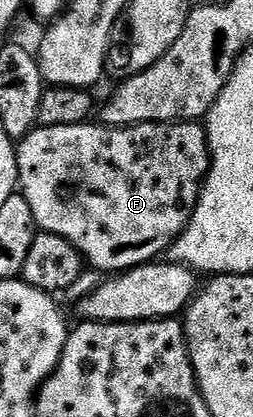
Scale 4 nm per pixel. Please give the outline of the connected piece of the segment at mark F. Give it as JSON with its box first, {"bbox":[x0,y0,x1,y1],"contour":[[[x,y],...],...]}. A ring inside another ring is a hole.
{"bbox":[16,121,209,275],"contour":[[[164,121],[124,127],[110,127],[100,123],[86,123],[71,127],[37,127],[20,138],[16,150],[19,192],[31,206],[31,215],[37,220],[38,230],[54,233],[67,239],[80,251],[82,258],[88,264],[89,261],[93,264],[90,266],[94,270],[105,275],[117,275],[124,270],[135,268],[136,265],[156,262],[160,258],[157,256],[160,253],[162,256],[174,239],[187,227],[201,194],[201,184],[205,182],[205,175],[209,172],[209,140],[205,134],[204,124],[195,121]]]}

